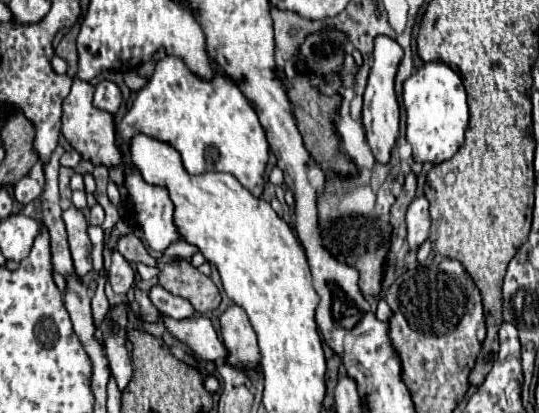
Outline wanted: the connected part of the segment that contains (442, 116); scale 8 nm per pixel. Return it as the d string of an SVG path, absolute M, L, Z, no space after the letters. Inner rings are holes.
M430 61L424 63L412 77L404 81L404 107L406 107L406 139L412 145L414 161L430 161L430 163L442 163L450 159L460 145L464 143L464 131L468 127L468 103L466 103L466 91L462 85L462 79L458 73L454 73L446 63L442 61Z

